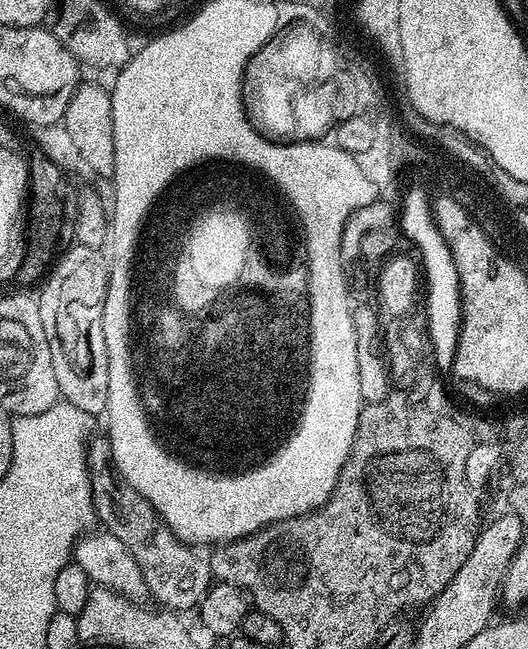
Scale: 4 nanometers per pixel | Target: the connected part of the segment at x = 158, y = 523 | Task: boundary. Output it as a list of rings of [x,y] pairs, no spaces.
[[[93,435],[88,441],[88,477],[97,521],[104,523],[106,532],[118,538],[134,556],[147,595],[152,595],[161,609],[177,614],[184,614],[187,608],[195,609],[214,583],[209,557],[199,556],[193,545],[185,544],[174,535],[152,503],[142,498],[134,486],[120,479],[112,463],[112,447],[107,435]]]

